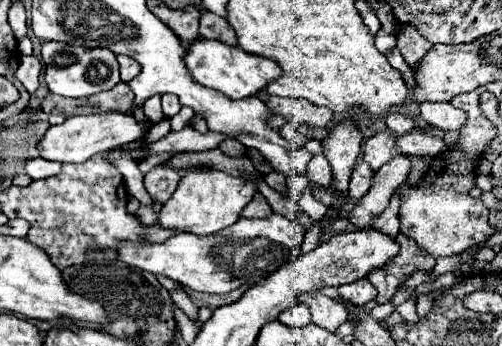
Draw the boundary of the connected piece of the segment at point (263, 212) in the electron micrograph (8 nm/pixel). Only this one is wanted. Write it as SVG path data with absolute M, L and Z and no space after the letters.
M255 192L253 200L241 212L241 218L267 218L267 216L271 216L271 212L273 210L267 204L267 200L261 196L261 192Z

